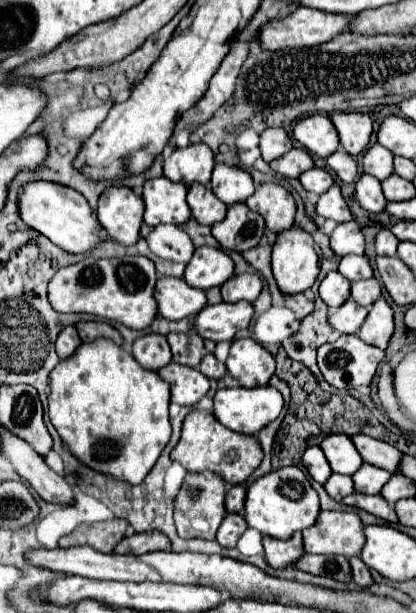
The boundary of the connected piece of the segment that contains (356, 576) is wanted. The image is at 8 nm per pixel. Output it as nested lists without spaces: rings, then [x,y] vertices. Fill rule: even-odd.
[[[351,557],[349,563],[351,563],[351,569],[353,569],[353,581],[359,587],[365,589],[365,587],[371,587],[375,583],[373,577],[371,577],[371,573],[369,573],[369,569],[361,563],[361,557]]]

